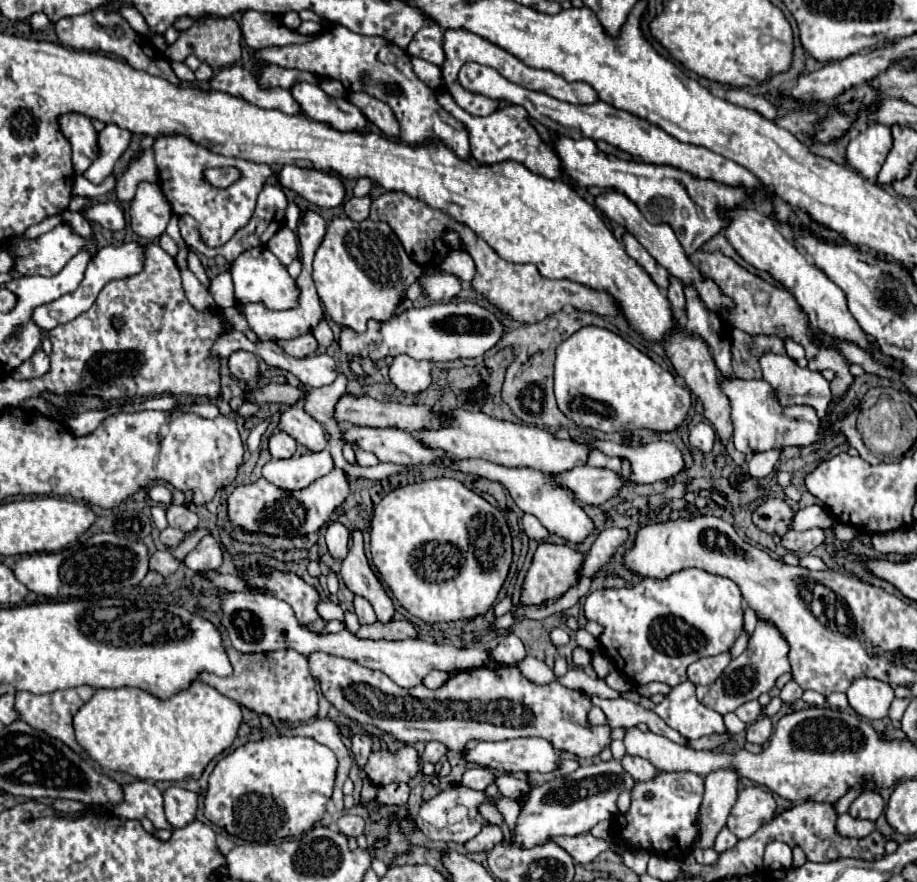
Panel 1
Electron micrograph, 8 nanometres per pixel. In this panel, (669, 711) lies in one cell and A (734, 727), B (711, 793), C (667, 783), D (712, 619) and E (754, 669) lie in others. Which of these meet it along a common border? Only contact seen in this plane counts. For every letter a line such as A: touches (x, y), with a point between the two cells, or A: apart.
A: touches (724, 723)
B: apart
C: apart
D: touches (678, 683)
E: touches (703, 704)

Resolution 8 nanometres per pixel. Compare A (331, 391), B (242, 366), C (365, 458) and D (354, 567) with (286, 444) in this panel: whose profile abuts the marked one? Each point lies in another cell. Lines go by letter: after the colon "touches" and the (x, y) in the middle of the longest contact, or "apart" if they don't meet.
A: apart
B: apart
C: apart
D: apart

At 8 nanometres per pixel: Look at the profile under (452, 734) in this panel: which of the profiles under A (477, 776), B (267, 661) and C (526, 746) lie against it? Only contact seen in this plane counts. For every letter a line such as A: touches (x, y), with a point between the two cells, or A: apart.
A: apart
B: touches (310, 671)
C: touches (522, 737)

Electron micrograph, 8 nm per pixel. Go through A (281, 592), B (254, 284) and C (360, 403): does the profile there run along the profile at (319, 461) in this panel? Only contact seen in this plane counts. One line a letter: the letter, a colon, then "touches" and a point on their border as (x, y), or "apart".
A: apart
B: apart
C: apart

